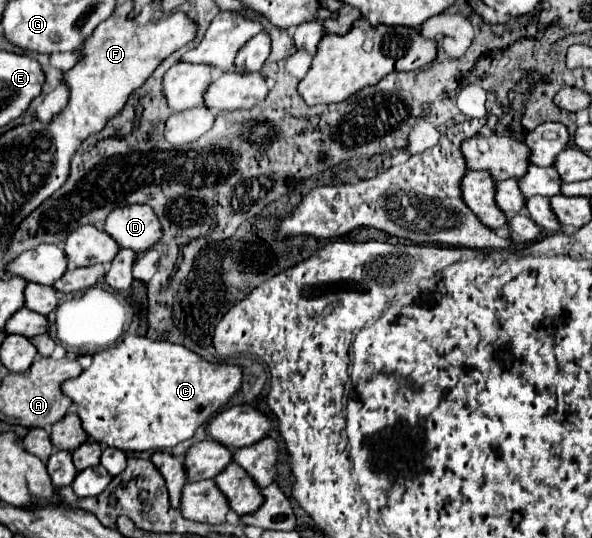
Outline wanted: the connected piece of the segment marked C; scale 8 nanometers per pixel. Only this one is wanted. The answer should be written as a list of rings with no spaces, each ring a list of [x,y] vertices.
[[[126,336],[120,344],[116,346],[110,346],[106,350],[100,350],[92,356],[92,366],[88,370],[84,370],[78,378],[72,378],[72,380],[66,380],[62,384],[62,390],[64,394],[72,400],[72,404],[76,406],[76,414],[80,416],[82,420],[82,428],[84,432],[96,440],[98,444],[102,446],[114,446],[114,448],[120,448],[124,452],[128,450],[134,450],[134,452],[144,452],[144,450],[164,450],[164,448],[172,448],[176,446],[178,442],[184,442],[188,438],[194,436],[194,430],[202,424],[206,424],[212,414],[216,414],[216,410],[220,410],[240,388],[240,382],[242,382],[242,368],[240,366],[234,366],[234,364],[210,364],[206,360],[202,360],[198,354],[194,354],[192,350],[180,346],[180,344],[172,344],[172,342],[166,342],[166,340],[150,340],[146,336]]]

